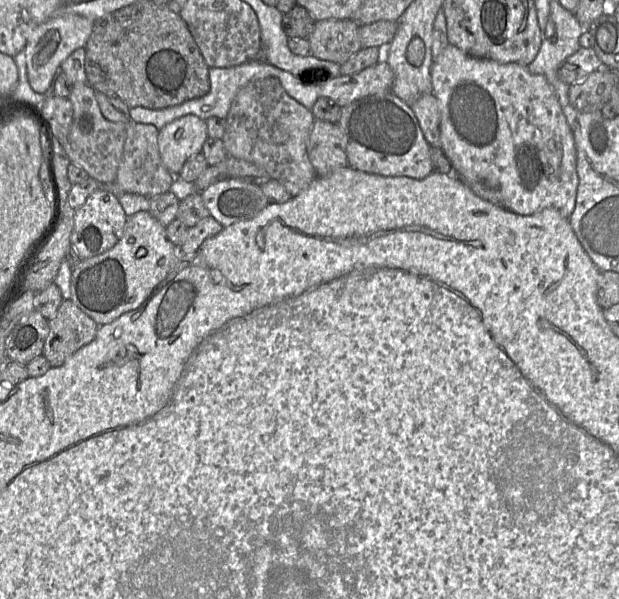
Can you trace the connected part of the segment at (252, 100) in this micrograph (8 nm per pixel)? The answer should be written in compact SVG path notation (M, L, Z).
M274 77L249 82L235 96L226 119L222 141L227 157L233 157L264 169L272 180L279 181L292 197L306 190L317 179L310 162L307 147L315 117L311 110L287 94L280 81Z

